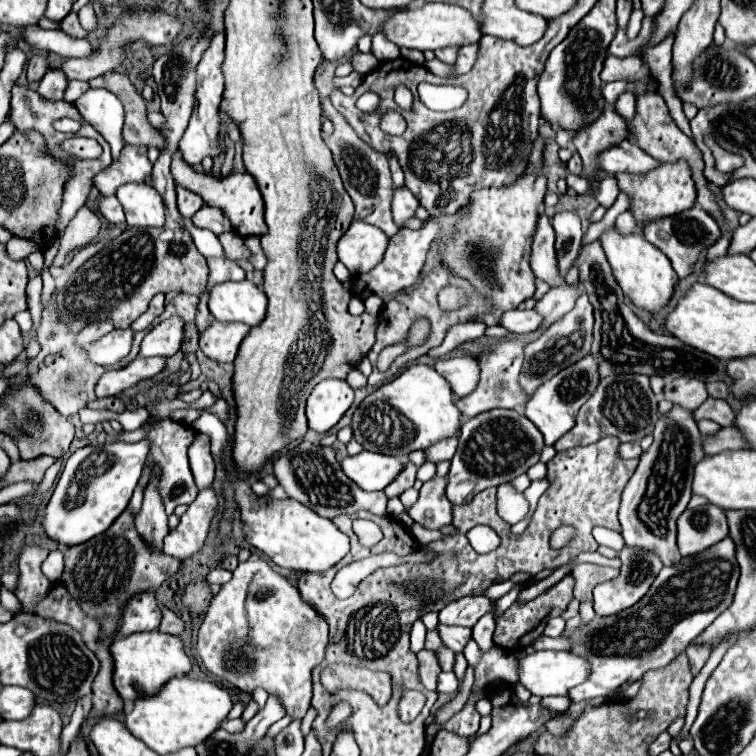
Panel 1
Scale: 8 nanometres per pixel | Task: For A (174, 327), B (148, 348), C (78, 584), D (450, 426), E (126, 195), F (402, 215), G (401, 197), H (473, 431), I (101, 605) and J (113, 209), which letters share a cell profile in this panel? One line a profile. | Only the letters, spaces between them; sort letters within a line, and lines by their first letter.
A B
C I
D
E
F G
H
J

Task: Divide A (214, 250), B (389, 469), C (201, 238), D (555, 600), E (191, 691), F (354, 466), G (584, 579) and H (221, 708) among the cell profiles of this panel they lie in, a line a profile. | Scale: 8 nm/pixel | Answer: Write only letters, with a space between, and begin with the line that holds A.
A C
B F
D
E H
G

